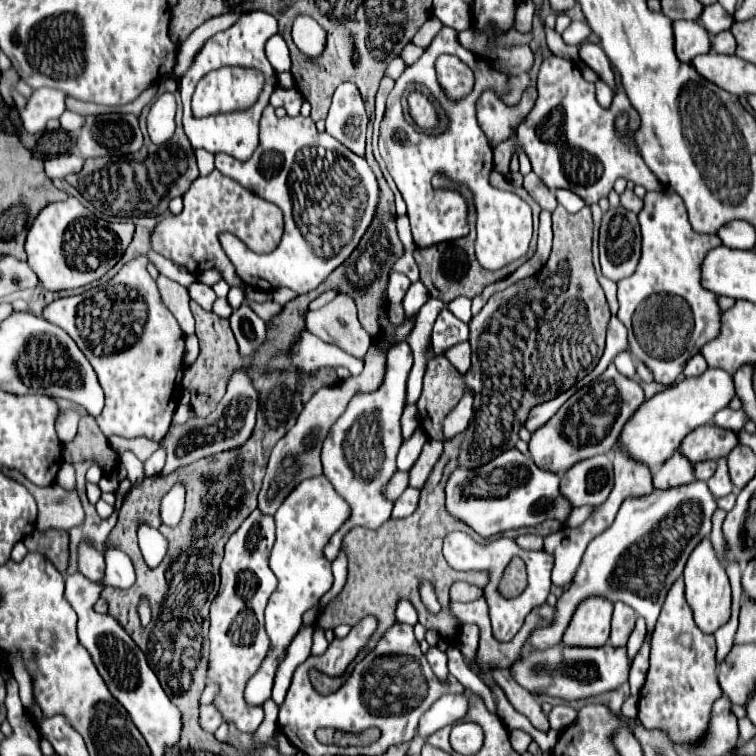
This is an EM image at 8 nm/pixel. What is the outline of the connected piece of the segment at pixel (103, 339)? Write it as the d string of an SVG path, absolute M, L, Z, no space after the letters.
M131 259L113 279L107 281L107 285L93 287L81 295L57 299L43 309L43 317L67 331L85 353L85 357L91 361L105 391L105 407L97 417L97 425L105 433L105 437L147 437L159 441L161 435L167 433L171 417L177 409L177 391L181 389L183 375L181 359L185 351L185 335L173 313L163 305L157 283L147 273L145 263L139 259Z

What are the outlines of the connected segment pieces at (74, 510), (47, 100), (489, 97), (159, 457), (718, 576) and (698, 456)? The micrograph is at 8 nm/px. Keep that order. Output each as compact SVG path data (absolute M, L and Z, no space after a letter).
M1 470L13 481L21 483L35 497L37 507L39 507L39 523L37 523L39 531L71 529L71 527L83 523L85 513L83 513L79 497L73 495L73 491L65 491L57 483L53 483L49 487L37 487L31 481L27 481L19 471Z
M37 89L27 105L19 111L23 129L29 133L43 133L49 119L59 119L65 111L65 93L57 89Z
M485 89L477 101L477 123L487 135L489 143L495 147L513 135L515 127L525 119L533 103L535 97L523 97L519 105L509 107L499 101L499 97L491 89Z
M163 449L155 451L155 453L143 463L145 471L151 471L151 475L157 475L157 473L163 469L163 465L165 465L165 451L163 451Z
M703 539L693 549L693 555L689 555L689 561L685 565L685 599L687 599L689 607L693 609L693 617L695 617L697 627L703 633L715 633L731 617L729 577L725 573L725 567L719 563L709 539Z
M703 425L703 427L693 429L691 435L681 441L679 453L685 455L691 463L699 463L707 459L727 457L735 445L737 445L735 431Z

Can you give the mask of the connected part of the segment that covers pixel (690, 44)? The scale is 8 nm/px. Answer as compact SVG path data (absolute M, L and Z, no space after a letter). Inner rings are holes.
M677 21L673 23L675 53L677 59L689 63L689 59L709 53L709 33L697 21Z

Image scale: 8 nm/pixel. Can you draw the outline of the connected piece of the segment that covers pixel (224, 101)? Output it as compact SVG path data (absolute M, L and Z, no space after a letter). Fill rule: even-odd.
M221 67L217 71L211 71L205 75L195 89L193 95L193 117L209 117L209 115L219 115L219 113L231 113L237 109L249 109L265 83L265 77L257 69L245 69L245 67Z

